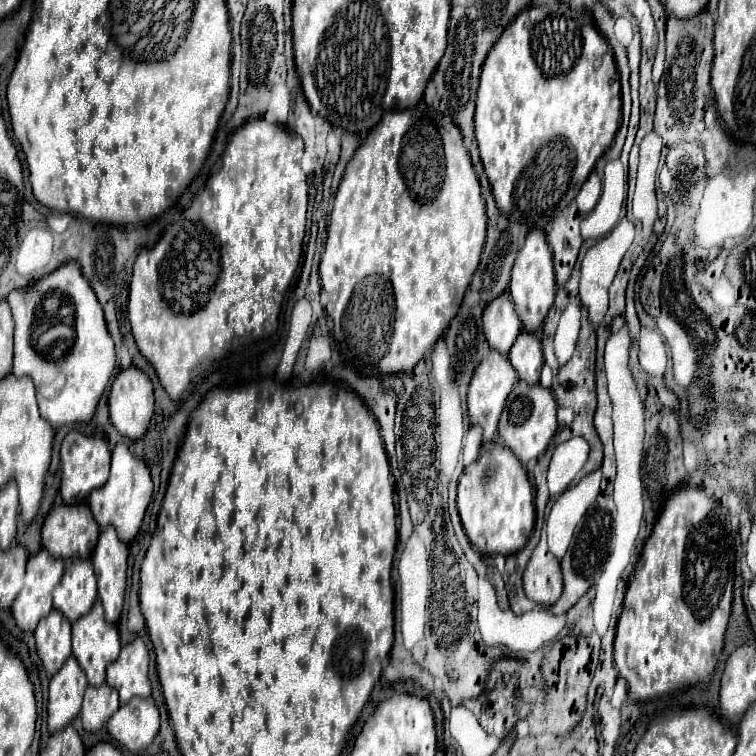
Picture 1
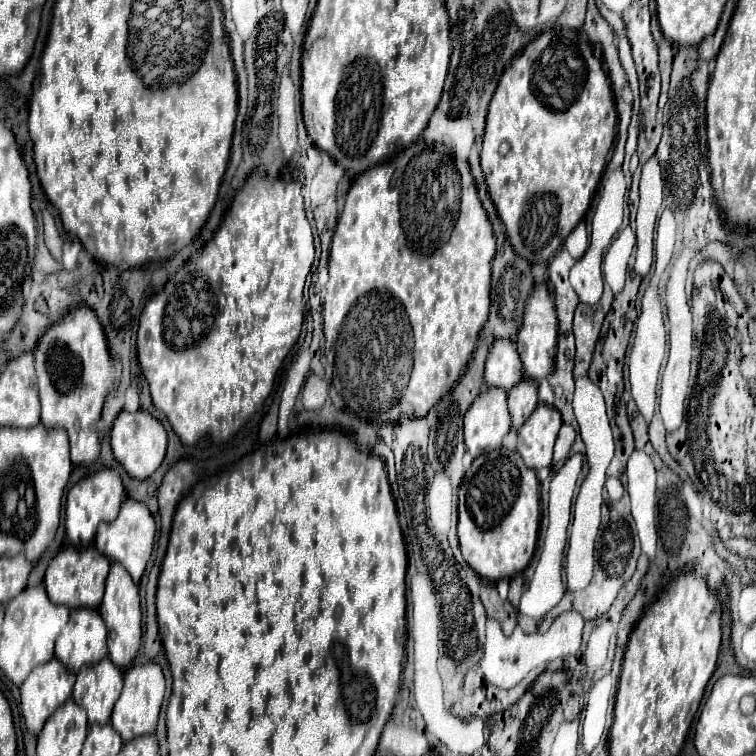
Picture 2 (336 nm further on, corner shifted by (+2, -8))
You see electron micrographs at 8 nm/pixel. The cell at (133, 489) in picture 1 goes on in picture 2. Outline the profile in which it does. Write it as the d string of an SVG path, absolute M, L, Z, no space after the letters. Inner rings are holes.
M125 498L117 520L113 520L113 524L101 524L97 538L95 538L95 548L103 556L107 556L111 562L123 564L127 568L127 572L131 574L133 582L139 584L141 576L147 568L147 562L151 558L153 542L155 542L155 520L149 514L147 506L141 504L141 502L135 502L131 498Z

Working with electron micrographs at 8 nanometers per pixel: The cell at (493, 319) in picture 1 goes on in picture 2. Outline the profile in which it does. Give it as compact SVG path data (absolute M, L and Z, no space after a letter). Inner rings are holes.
M495 340L485 362L485 384L509 392L523 378L521 360L511 340Z

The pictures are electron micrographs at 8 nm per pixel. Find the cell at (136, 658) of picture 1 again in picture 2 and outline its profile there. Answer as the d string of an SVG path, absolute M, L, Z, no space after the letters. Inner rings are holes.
M137 664L137 666L129 668L129 672L125 672L123 680L125 680L123 692L113 708L111 726L121 736L123 742L129 742L137 736L155 732L161 702L165 696L165 676L163 676L163 670L159 664Z

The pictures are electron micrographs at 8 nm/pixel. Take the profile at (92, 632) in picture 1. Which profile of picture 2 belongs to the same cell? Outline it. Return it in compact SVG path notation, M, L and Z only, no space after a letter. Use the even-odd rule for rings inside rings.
M109 658L101 660L93 668L85 668L77 674L73 688L73 700L87 710L89 724L107 724L113 706L123 688L123 672L109 664Z

